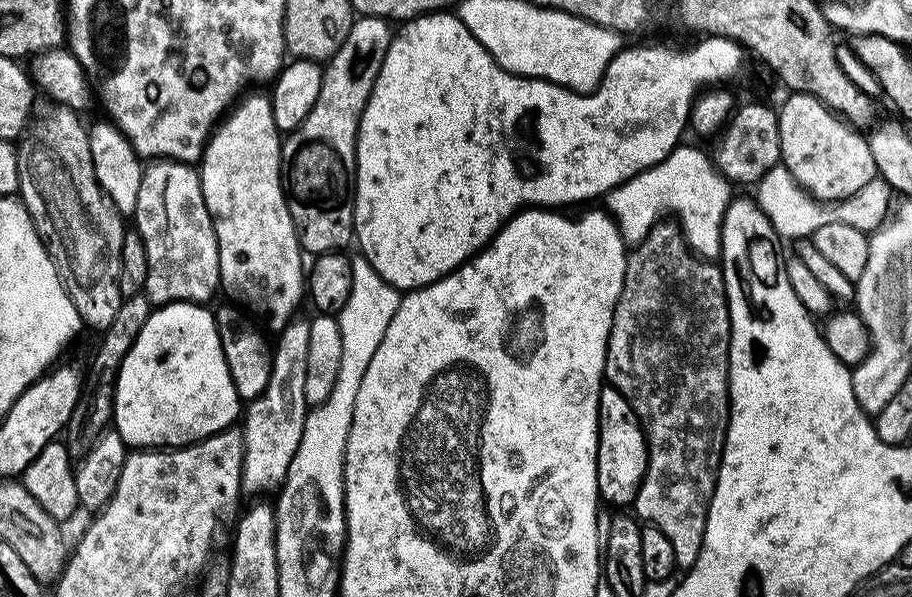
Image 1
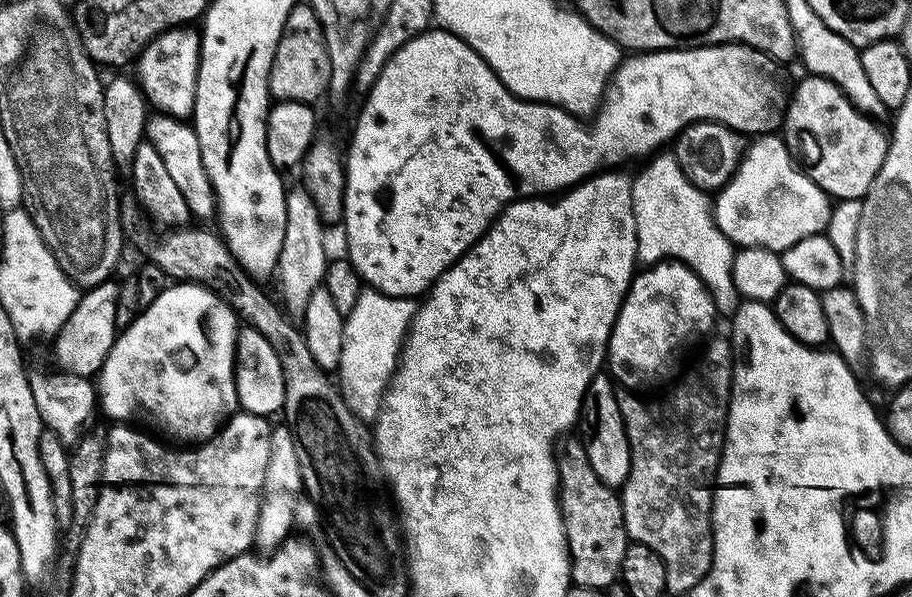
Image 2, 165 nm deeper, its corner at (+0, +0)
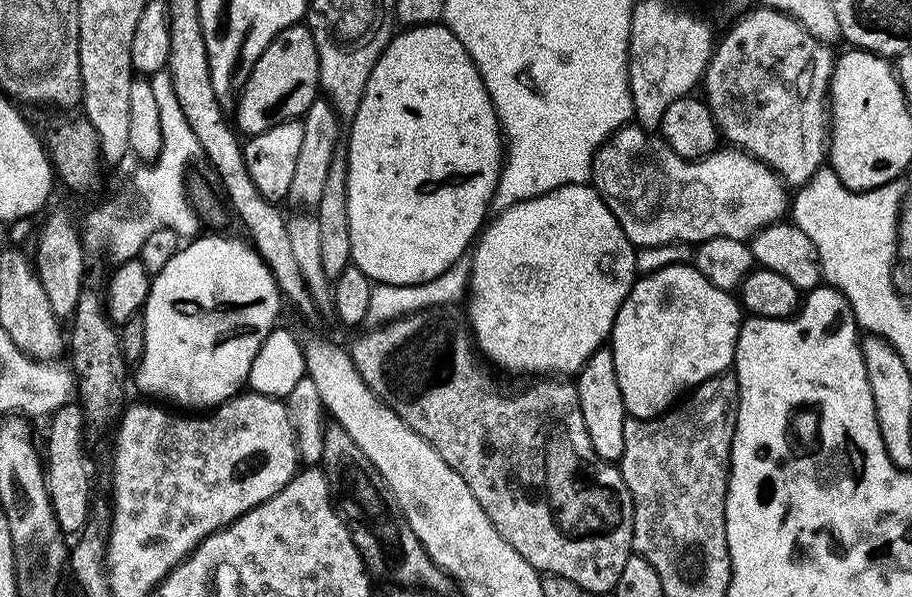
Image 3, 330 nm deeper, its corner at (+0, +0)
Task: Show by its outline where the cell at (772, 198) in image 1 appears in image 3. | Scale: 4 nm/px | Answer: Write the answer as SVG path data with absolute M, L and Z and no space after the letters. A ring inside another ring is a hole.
M625 126L619 128L618 131L608 139L608 143L603 144L601 148L596 149L596 157L592 160L592 174L590 177L591 183L594 185L600 197L606 202L606 206L614 214L614 218L622 226L622 230L626 234L626 238L637 249L645 248L660 248L664 245L685 245L695 246L702 240L709 240L715 236L725 236L726 238L734 238L735 240L747 241L749 238L756 235L760 229L765 228L767 224L777 223L781 219L780 216L789 211L790 196L786 191L785 185L782 183L779 176L767 168L761 160L756 160L746 152L739 150L717 150L710 156L704 157L702 160L686 161L678 154L674 154L674 150L670 150L663 139L657 138L651 131L645 130L639 126Z

